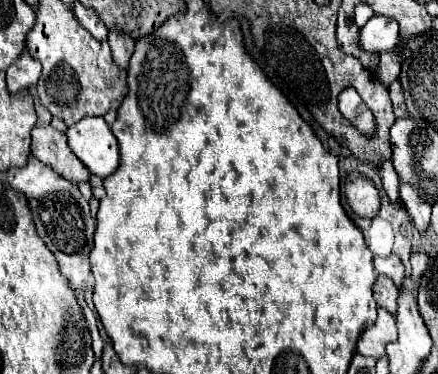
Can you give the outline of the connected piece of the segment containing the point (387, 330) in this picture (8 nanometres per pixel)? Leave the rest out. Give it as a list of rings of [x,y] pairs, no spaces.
[[[377,308],[377,320],[371,328],[363,330],[363,336],[357,340],[357,352],[365,356],[385,356],[385,344],[397,338],[397,324],[395,318],[385,310]]]

